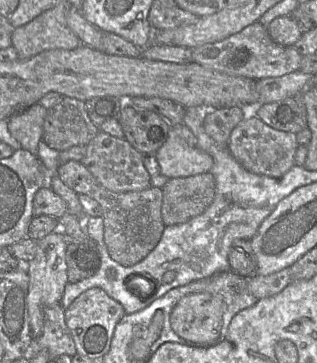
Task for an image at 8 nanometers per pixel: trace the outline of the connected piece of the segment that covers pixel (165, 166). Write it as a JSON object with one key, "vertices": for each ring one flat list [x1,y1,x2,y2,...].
{"vertices":[[171,126,165,143,155,157,162,175,168,178,188,177,206,173,213,167,211,155,189,146,180,135,180,126]]}

